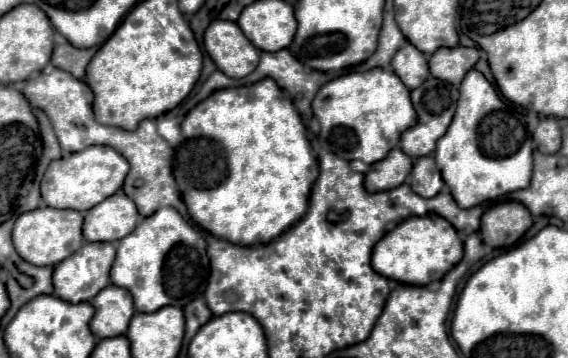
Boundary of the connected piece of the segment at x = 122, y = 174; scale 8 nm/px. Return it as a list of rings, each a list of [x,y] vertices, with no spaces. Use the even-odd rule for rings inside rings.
[[[104,145],[88,147],[80,153],[70,153],[62,159],[56,159],[48,165],[44,179],[42,179],[42,199],[48,207],[54,209],[74,209],[74,211],[88,211],[106,197],[114,195],[128,175],[130,165],[118,151]]]

